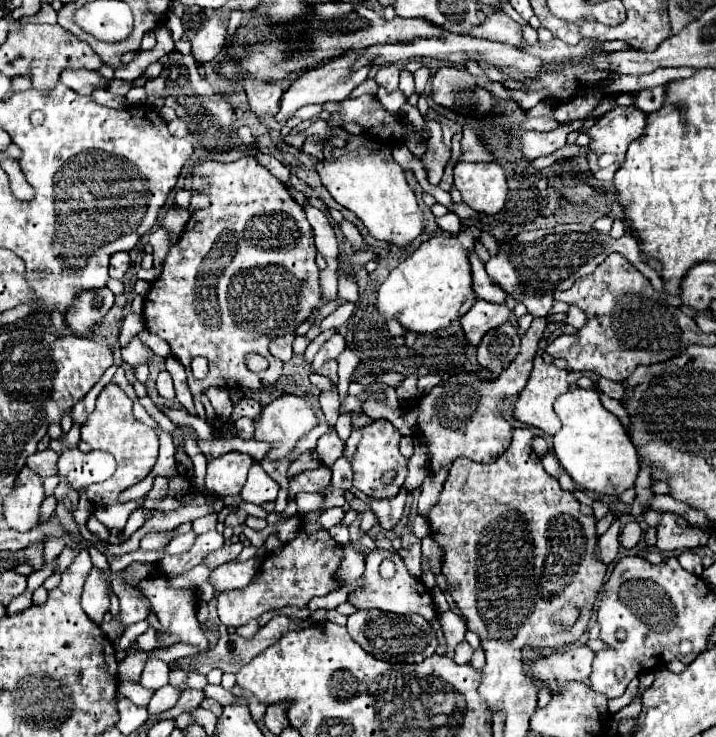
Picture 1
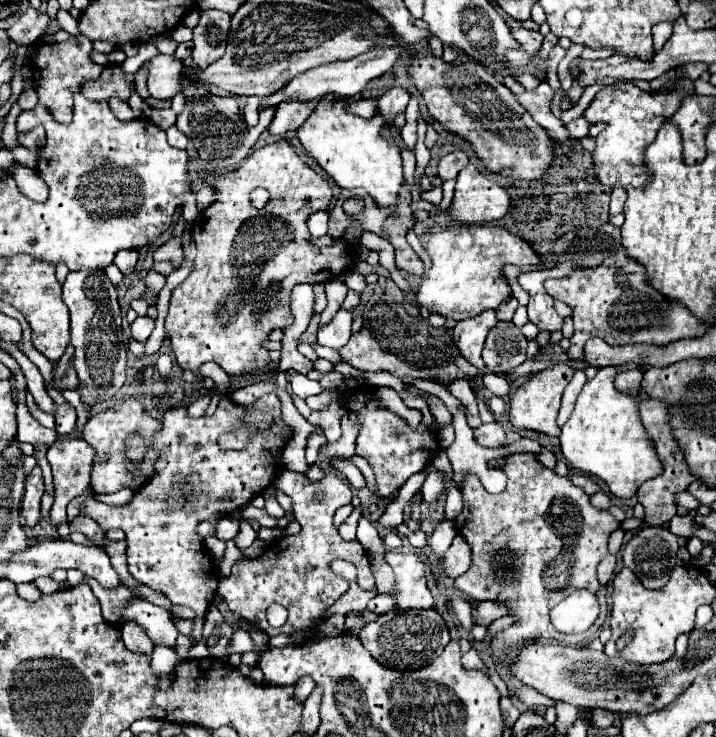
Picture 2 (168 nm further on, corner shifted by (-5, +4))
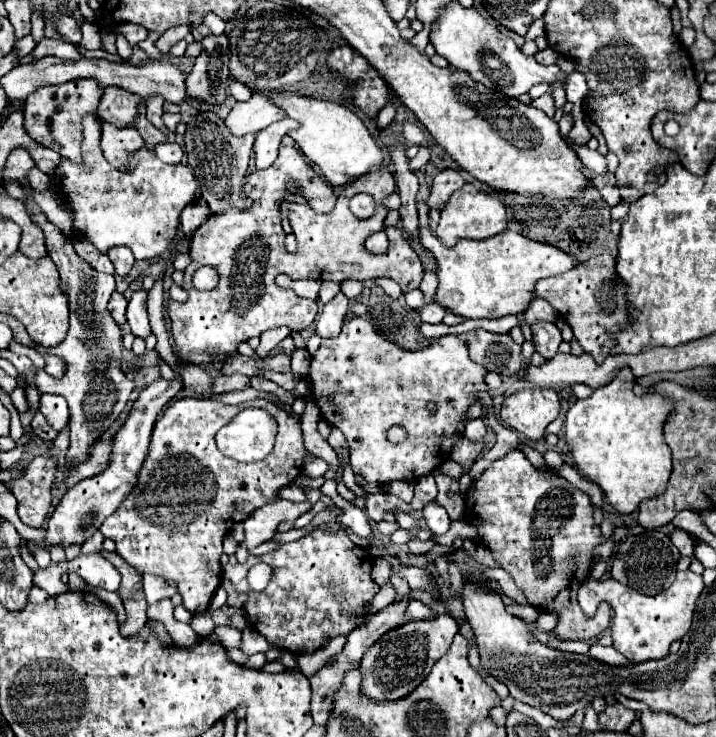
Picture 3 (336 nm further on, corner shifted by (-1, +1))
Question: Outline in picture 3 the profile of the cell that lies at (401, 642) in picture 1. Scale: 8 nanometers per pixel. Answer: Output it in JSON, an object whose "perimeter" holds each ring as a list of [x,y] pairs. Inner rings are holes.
{"perimeter":[[[437,616],[433,620],[411,620],[385,632],[361,658],[363,692],[375,700],[395,700],[407,696],[433,668],[433,664],[447,654],[453,636],[459,632],[451,616]]]}

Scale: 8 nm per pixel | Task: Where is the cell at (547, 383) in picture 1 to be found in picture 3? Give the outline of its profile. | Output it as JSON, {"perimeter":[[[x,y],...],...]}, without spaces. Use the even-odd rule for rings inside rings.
{"perimeter":[[[553,388],[517,390],[503,400],[501,420],[529,440],[539,440],[549,422],[557,418],[559,406],[559,392]]]}

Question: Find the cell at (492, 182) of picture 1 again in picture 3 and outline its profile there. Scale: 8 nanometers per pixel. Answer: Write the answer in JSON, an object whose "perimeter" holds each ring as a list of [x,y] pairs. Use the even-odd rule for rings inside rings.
{"perimeter":[[[463,184],[457,192],[451,194],[447,206],[441,212],[441,220],[437,226],[437,236],[445,246],[453,246],[459,238],[475,238],[483,240],[503,232],[507,226],[507,214],[503,202],[495,194],[483,194],[475,190],[473,184]]]}

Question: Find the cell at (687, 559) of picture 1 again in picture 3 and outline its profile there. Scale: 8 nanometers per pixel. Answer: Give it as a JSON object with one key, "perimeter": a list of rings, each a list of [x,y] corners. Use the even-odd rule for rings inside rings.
{"perimeter":[[[675,528],[675,530],[671,532],[671,542],[677,546],[677,550],[679,550],[681,556],[693,558],[693,554],[695,554],[695,544],[693,544],[691,536],[689,536],[685,530]]]}

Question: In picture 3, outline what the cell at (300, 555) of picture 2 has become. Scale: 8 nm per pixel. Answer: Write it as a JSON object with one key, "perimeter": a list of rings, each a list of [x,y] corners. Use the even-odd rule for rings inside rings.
{"perimeter":[[[345,532],[307,534],[269,554],[249,556],[245,564],[227,564],[223,576],[233,582],[239,594],[247,594],[243,612],[247,614],[249,626],[265,636],[267,642],[293,654],[311,654],[327,636],[349,634],[353,626],[363,624],[349,622],[349,616],[361,612],[379,592],[379,586],[371,580],[371,558],[363,548],[353,544]],[[257,562],[267,562],[275,568],[275,574],[263,592],[255,592],[247,584],[247,570]]]}

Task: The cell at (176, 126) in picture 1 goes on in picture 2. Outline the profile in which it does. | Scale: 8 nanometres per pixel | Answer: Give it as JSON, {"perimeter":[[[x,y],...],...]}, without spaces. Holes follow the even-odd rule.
{"perimeter":[[[177,127],[167,129],[167,141],[169,141],[171,147],[177,147],[177,149],[185,149],[187,147],[187,137]]]}

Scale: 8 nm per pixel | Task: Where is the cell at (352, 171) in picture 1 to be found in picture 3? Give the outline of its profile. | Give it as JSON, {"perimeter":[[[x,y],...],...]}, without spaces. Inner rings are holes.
{"perimeter":[[[279,94],[273,98],[273,102],[279,104],[289,118],[299,122],[299,128],[291,130],[291,138],[297,142],[299,150],[309,158],[309,162],[323,172],[331,186],[345,186],[367,172],[383,168],[381,148],[375,144],[367,126],[353,110],[329,100],[299,94]]]}

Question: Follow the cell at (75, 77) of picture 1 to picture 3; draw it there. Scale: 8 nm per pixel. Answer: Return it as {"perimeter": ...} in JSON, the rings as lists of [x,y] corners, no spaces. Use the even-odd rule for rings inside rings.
{"perimeter":[[[107,86],[99,100],[97,114],[105,122],[131,122],[133,124],[139,100],[141,98],[131,94],[129,90],[123,90],[117,86]]]}

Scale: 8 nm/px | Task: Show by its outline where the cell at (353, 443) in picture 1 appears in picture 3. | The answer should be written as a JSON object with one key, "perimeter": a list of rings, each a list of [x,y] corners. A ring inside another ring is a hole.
{"perimeter":[[[315,457],[315,460],[311,460],[309,464],[305,464],[305,468],[303,468],[303,472],[309,474],[309,476],[313,476],[313,478],[323,476],[327,470],[329,470],[329,464],[317,457]]]}

